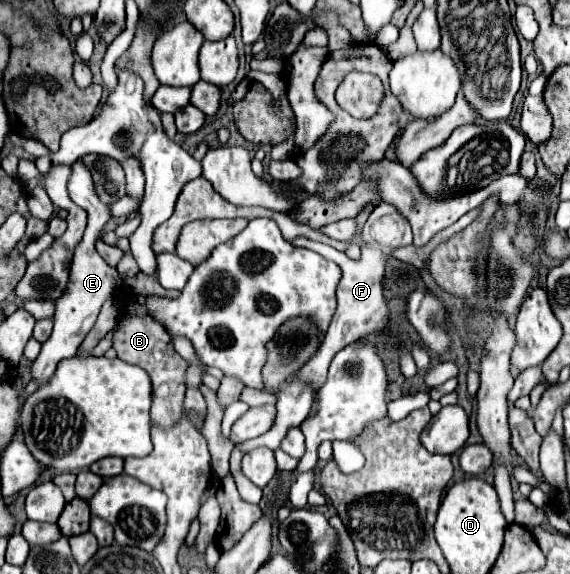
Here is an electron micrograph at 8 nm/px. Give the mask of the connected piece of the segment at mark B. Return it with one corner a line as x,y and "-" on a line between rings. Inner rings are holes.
152,316
130,318
114,334
114,348
116,348
120,360
144,368
148,372
148,376
152,378
152,410
150,410
152,424
162,428
162,430
172,428
180,420
180,416
184,412
186,368
188,368
188,364
174,350
168,330
164,326
160,326
160,322
156,322

